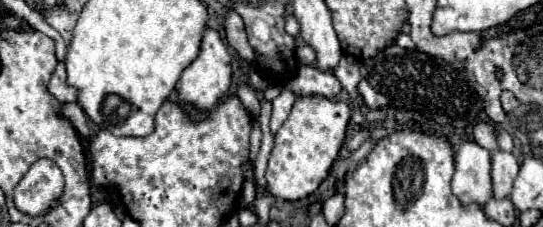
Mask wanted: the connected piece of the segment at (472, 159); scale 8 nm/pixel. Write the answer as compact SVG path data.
M464 141L456 153L452 191L462 203L484 205L492 197L492 153L474 141Z

